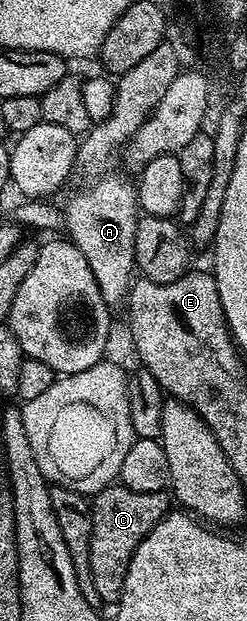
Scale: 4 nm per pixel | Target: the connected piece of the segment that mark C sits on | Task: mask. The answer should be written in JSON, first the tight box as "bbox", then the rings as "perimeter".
{"bbox":[91,484,171,604],"perimeter":[[[114,484],[92,495],[91,505],[91,584],[95,584],[95,592],[102,603],[105,601],[116,604],[121,601],[123,580],[135,548],[139,548],[139,544],[148,536],[151,528],[155,528],[155,524],[159,524],[159,520],[163,520],[166,514],[170,513],[171,498],[165,490],[135,492],[126,486]]]}

